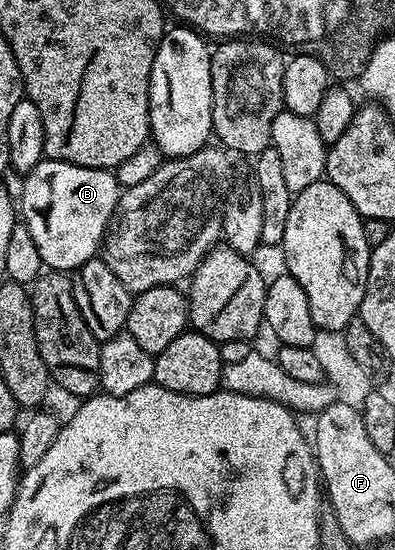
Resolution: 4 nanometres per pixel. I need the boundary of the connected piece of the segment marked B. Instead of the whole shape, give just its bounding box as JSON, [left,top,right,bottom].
[21,162,121,272]

